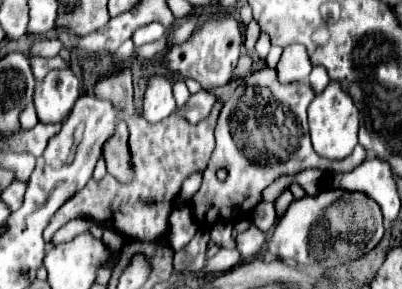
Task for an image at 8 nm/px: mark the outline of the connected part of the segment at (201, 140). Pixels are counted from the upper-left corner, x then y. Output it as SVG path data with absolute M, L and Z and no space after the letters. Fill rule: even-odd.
M128 68L114 70L106 78L100 78L92 86L92 90L98 98L112 100L114 104L126 104L124 108L126 108L126 124L130 130L134 180L130 184L118 184L110 174L106 174L102 182L90 180L52 216L43 232L43 238L45 242L50 242L54 232L66 222L74 220L76 216L92 218L100 226L116 230L122 236L130 236L134 240L152 242L156 238L162 238L168 232L168 216L172 212L172 200L180 192L182 182L190 174L202 172L208 164L210 152L215 147L214 130L222 100L218 100L218 104L214 104L214 112L210 112L210 116L198 124L186 124L186 120L175 113L158 124L150 124L134 108L132 72Z

